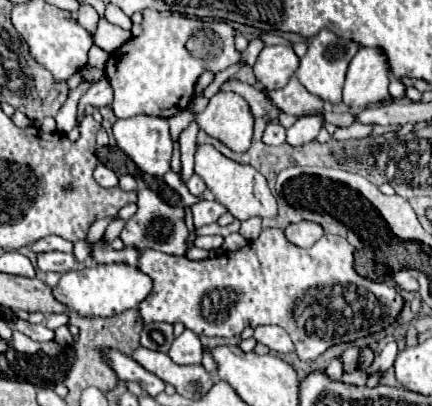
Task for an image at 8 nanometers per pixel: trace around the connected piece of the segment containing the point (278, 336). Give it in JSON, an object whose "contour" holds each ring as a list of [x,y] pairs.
{"contour":[[[258,326],[258,328],[254,328],[254,338],[256,338],[256,342],[268,346],[272,352],[288,354],[294,350],[290,336],[280,326]]]}

